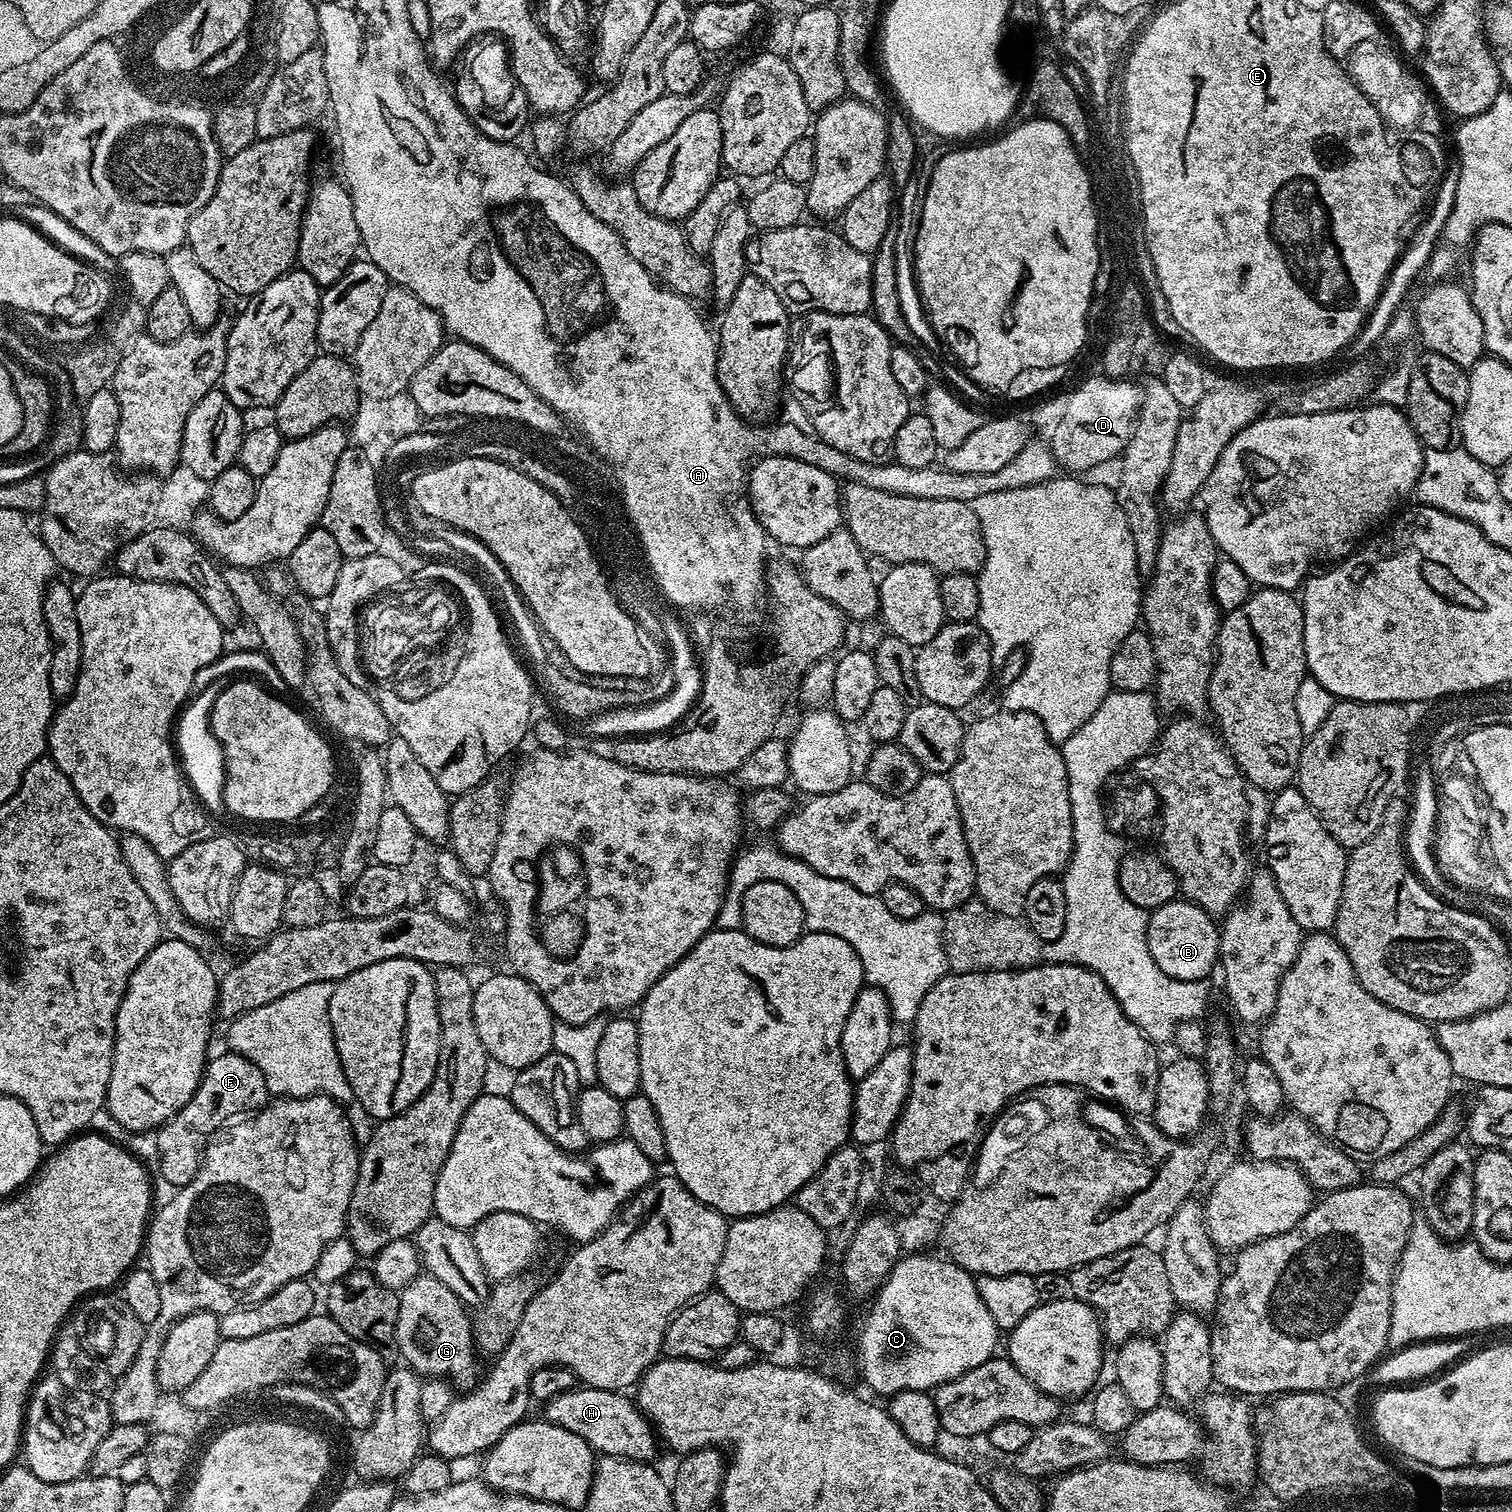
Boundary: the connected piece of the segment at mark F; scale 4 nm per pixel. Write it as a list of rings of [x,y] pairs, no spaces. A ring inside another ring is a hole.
[[[213,1055],[205,1063],[204,1077],[190,1102],[186,1102],[186,1106],[182,1106],[182,1110],[178,1110],[178,1114],[171,1116],[165,1124],[161,1124],[155,1133],[156,1152],[160,1155],[160,1176],[166,1183],[173,1184],[173,1189],[184,1188],[195,1178],[206,1145],[231,1121],[228,1120],[231,1116],[255,1113],[269,1103],[270,1093],[262,1070],[258,1070],[258,1066],[254,1066],[245,1056],[227,1055]]]

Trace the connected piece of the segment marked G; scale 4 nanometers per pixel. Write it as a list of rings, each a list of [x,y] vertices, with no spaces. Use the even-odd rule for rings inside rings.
[[[421,1274],[398,1292],[398,1316],[394,1331],[394,1344],[404,1355],[404,1364],[417,1377],[449,1376],[452,1380],[468,1380],[476,1372],[472,1361],[474,1333],[465,1305],[442,1286],[433,1276]]]

